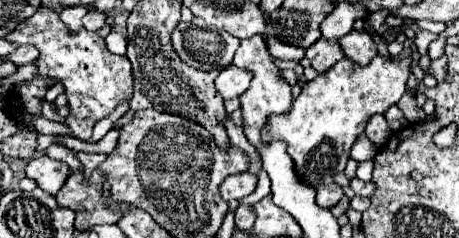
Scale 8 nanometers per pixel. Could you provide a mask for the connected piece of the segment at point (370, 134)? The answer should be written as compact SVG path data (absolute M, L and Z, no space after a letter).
M375 114L375 116L369 120L369 124L367 124L367 128L365 128L365 134L367 134L367 138L369 138L371 142L375 142L377 146L383 146L383 144L387 142L387 138L391 136L391 128L389 128L385 116L383 116L383 114Z

